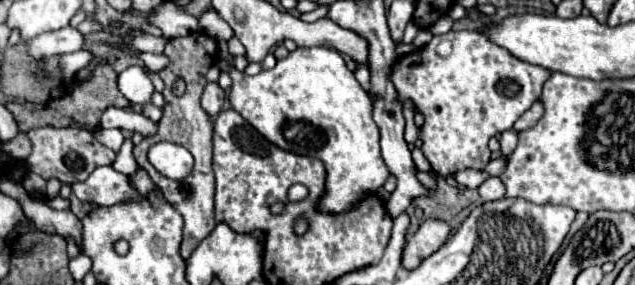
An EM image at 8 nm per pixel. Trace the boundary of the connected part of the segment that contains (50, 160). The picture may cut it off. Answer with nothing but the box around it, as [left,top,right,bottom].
[28,128,116,182]

